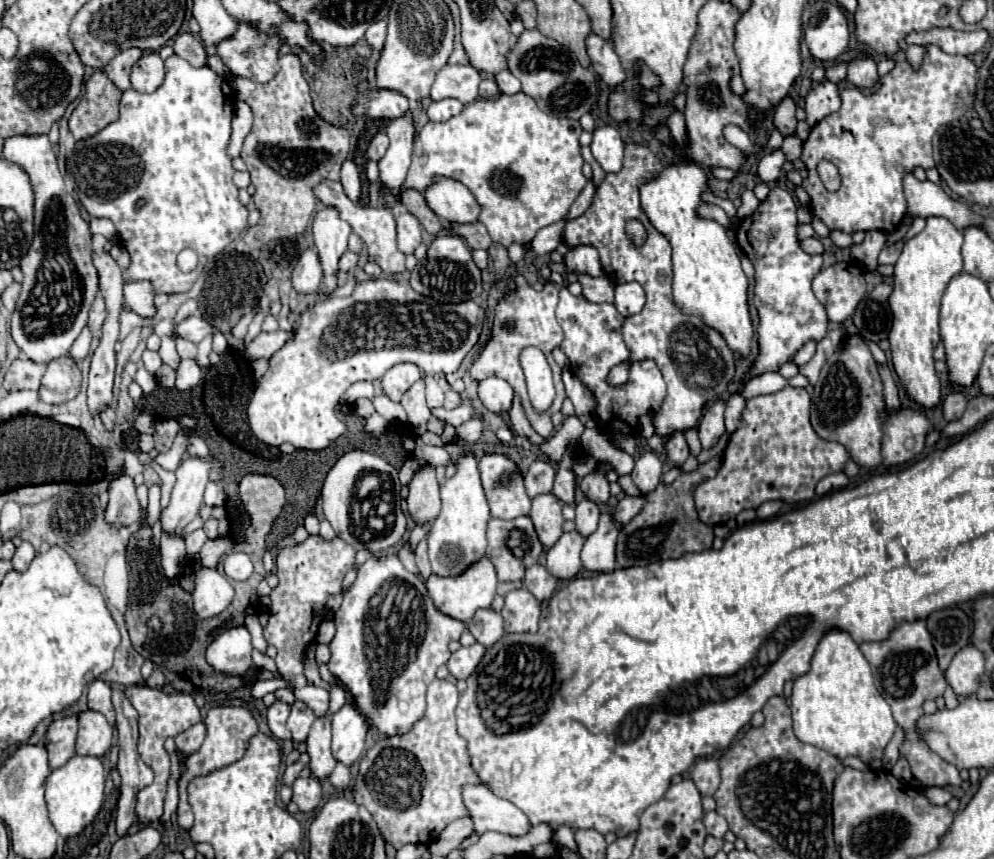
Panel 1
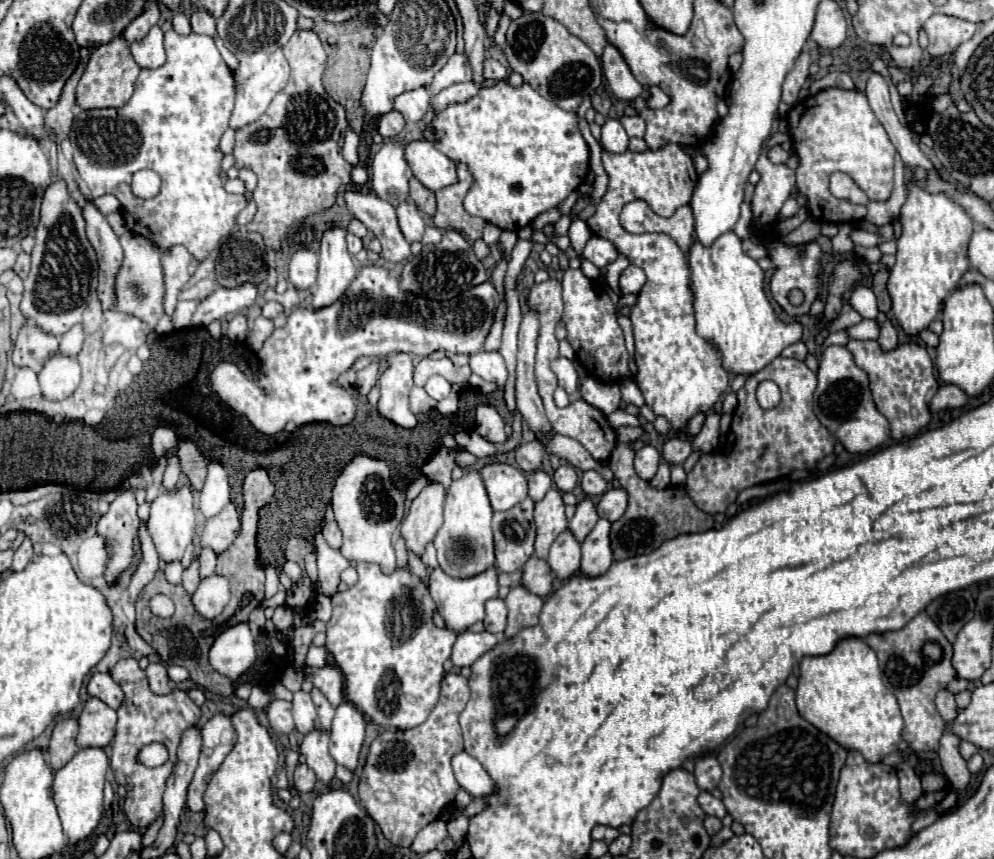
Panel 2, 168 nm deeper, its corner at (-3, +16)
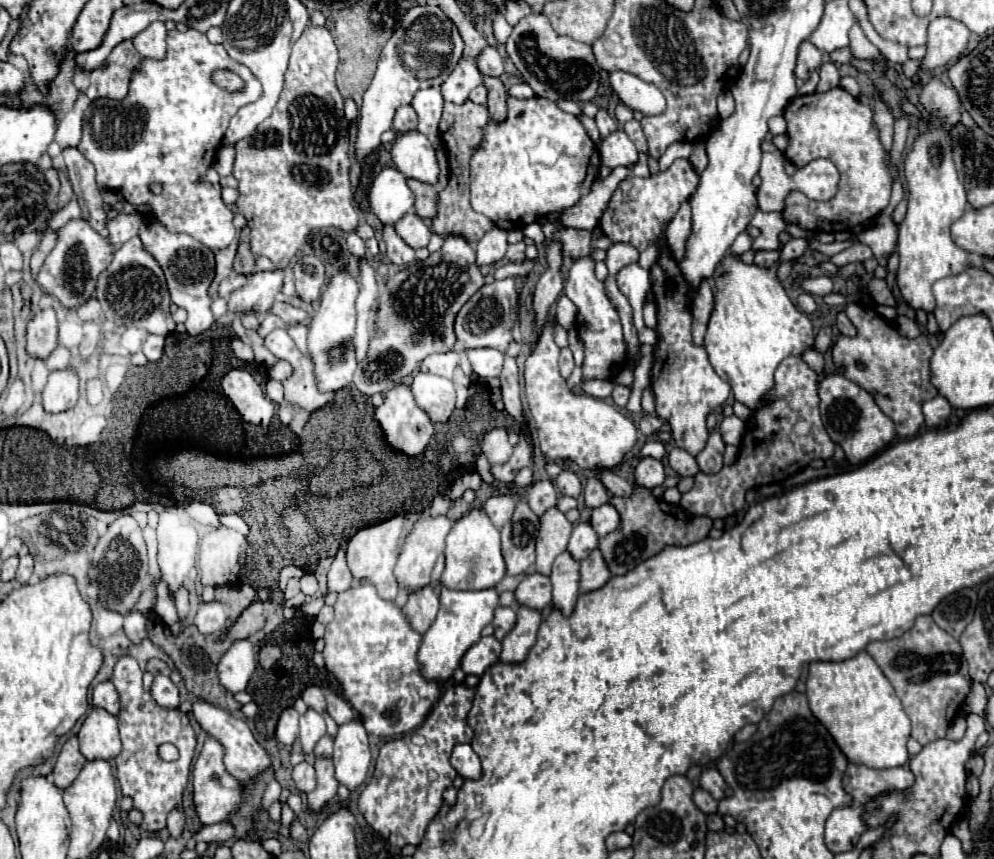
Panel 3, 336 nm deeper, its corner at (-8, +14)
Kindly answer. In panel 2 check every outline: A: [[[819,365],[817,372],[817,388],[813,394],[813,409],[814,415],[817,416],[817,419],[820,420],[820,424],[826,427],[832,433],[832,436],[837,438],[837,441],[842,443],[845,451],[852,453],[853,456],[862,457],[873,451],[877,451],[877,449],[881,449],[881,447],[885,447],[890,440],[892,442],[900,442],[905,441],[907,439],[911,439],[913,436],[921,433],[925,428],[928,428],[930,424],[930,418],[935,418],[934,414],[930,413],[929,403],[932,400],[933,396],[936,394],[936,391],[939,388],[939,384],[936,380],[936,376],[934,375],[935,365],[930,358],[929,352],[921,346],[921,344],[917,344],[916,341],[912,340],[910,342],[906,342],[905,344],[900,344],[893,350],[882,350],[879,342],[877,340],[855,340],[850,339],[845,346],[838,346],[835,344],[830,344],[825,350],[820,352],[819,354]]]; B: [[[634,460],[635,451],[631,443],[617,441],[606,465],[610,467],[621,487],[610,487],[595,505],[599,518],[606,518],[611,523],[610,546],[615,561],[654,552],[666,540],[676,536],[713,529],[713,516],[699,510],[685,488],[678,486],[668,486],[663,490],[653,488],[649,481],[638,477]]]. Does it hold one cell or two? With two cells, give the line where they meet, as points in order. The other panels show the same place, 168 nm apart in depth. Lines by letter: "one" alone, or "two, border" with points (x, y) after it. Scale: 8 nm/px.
A: two, border (844, 347), (867, 376), (873, 404), (887, 420), (890, 439)
B: two, border (620, 487), (626, 492), (627, 503), (623, 514), (611, 523)

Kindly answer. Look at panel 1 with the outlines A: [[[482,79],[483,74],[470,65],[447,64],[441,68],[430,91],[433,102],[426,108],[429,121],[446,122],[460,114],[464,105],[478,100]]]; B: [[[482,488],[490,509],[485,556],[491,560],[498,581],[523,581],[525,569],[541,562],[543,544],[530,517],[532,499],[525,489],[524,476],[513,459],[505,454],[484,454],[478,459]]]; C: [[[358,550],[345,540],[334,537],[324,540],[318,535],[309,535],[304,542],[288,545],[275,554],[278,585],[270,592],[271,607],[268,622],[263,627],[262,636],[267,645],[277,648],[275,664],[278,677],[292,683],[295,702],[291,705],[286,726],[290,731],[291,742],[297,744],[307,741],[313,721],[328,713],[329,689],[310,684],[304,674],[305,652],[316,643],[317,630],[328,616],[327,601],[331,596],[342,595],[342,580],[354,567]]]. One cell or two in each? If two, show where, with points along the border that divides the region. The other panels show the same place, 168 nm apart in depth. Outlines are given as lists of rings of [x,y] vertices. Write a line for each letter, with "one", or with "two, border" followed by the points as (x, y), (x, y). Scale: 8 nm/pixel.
A: two, border (433, 101), (453, 97), (459, 99), (464, 104)
B: two, border (529, 515), (518, 515), (511, 519), (492, 517)
C: two, border (296, 699), (300, 699), (316, 716)

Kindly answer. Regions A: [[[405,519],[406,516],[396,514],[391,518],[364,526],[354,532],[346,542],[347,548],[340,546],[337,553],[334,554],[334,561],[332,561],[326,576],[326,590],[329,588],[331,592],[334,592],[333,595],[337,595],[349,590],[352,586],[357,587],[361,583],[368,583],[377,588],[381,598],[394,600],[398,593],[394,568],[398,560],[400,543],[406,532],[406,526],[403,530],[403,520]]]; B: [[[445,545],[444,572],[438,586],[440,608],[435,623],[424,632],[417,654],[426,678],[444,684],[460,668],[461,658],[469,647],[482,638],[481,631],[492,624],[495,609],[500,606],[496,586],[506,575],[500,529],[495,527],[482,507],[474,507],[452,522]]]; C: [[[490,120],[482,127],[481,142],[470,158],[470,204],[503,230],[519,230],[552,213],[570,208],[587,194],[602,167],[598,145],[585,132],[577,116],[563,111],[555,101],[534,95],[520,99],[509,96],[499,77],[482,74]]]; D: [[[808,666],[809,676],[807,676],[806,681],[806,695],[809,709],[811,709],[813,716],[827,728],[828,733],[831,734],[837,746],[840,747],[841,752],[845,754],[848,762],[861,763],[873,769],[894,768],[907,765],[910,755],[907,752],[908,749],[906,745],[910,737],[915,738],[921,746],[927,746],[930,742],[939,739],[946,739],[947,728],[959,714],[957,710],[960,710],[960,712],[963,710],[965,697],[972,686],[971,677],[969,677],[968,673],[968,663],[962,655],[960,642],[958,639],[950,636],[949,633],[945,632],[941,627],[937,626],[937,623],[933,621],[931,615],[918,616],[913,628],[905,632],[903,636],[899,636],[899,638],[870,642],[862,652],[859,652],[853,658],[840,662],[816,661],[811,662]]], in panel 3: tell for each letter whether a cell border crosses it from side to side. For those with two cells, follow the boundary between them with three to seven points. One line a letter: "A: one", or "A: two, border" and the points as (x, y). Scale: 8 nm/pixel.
A: two, border (346, 548), (345, 557), (348, 570), (353, 579), (353, 585)
B: two, border (439, 585), (442, 584), (453, 589), (464, 590), (482, 589), (489, 586), (495, 588)
C: two, border (508, 95), (505, 99), (507, 108), (505, 117), (500, 120), (490, 119)
D: two, border (863, 649), (880, 668), (899, 698), (902, 709), (910, 721), (910, 736)

